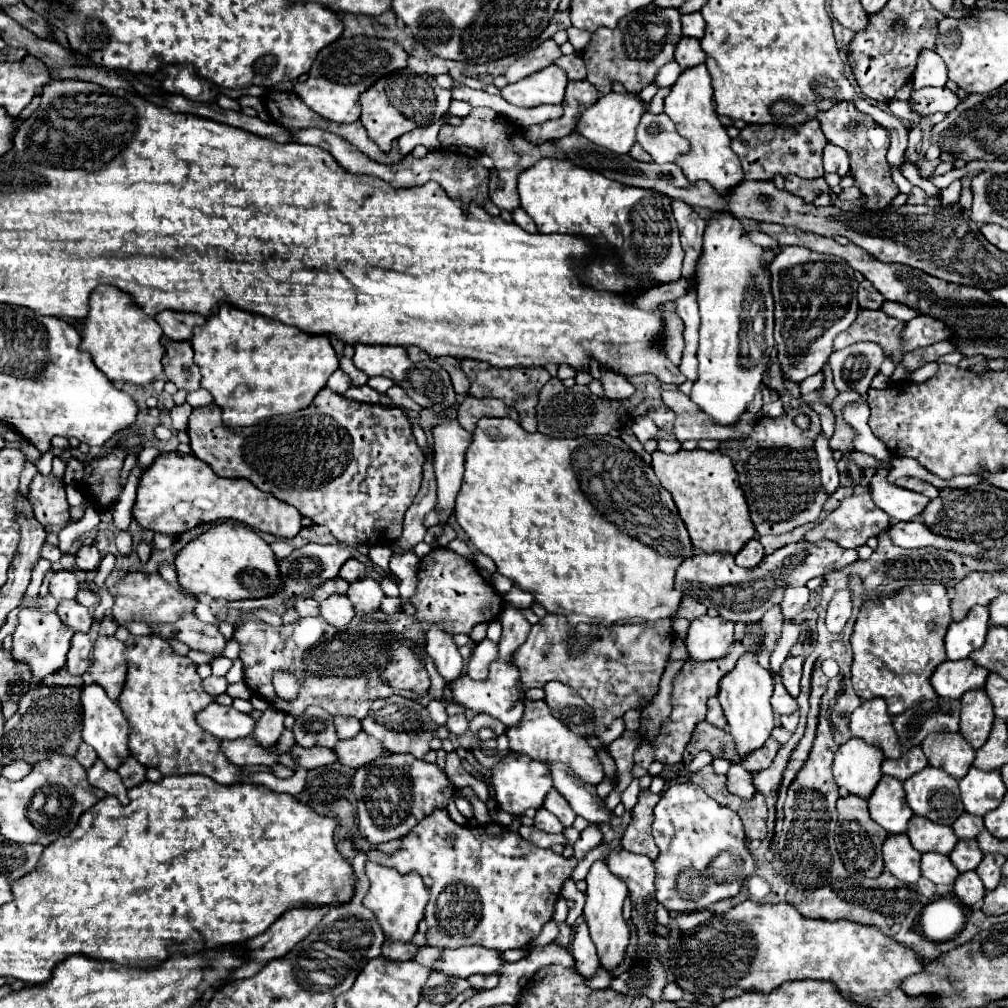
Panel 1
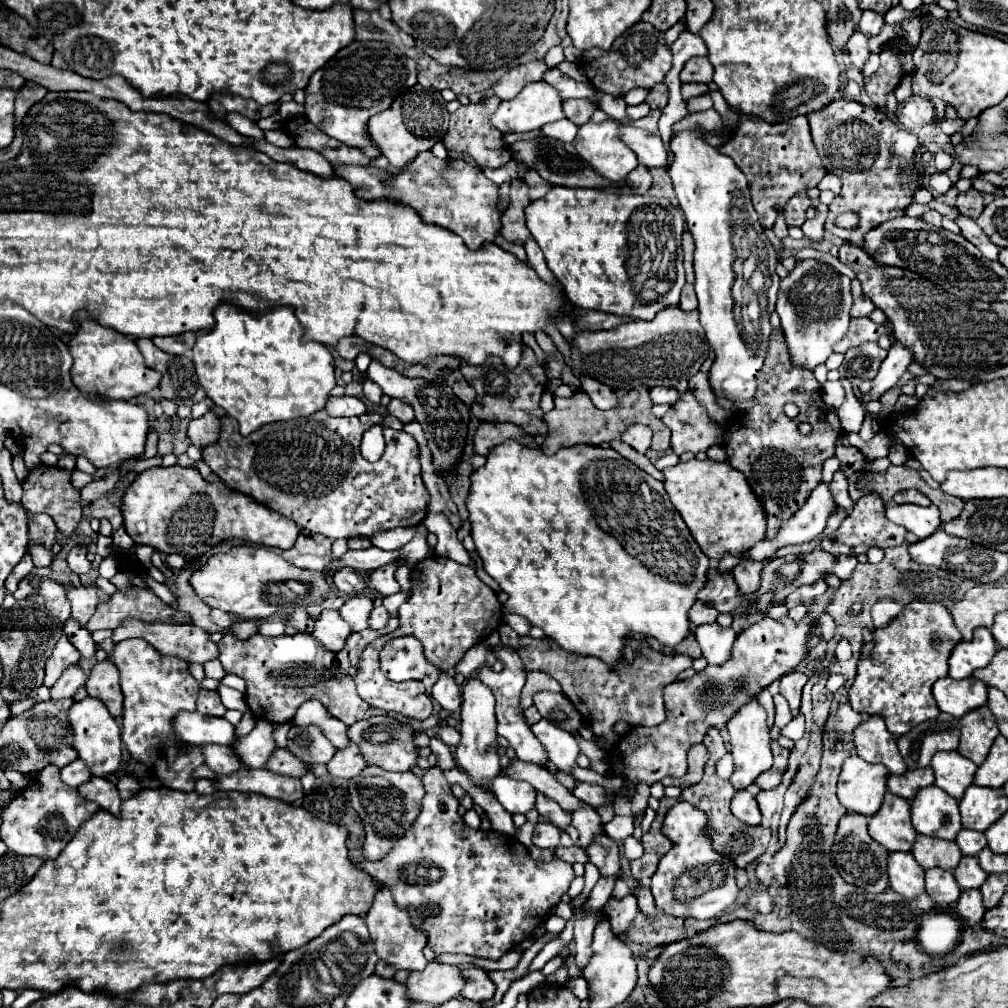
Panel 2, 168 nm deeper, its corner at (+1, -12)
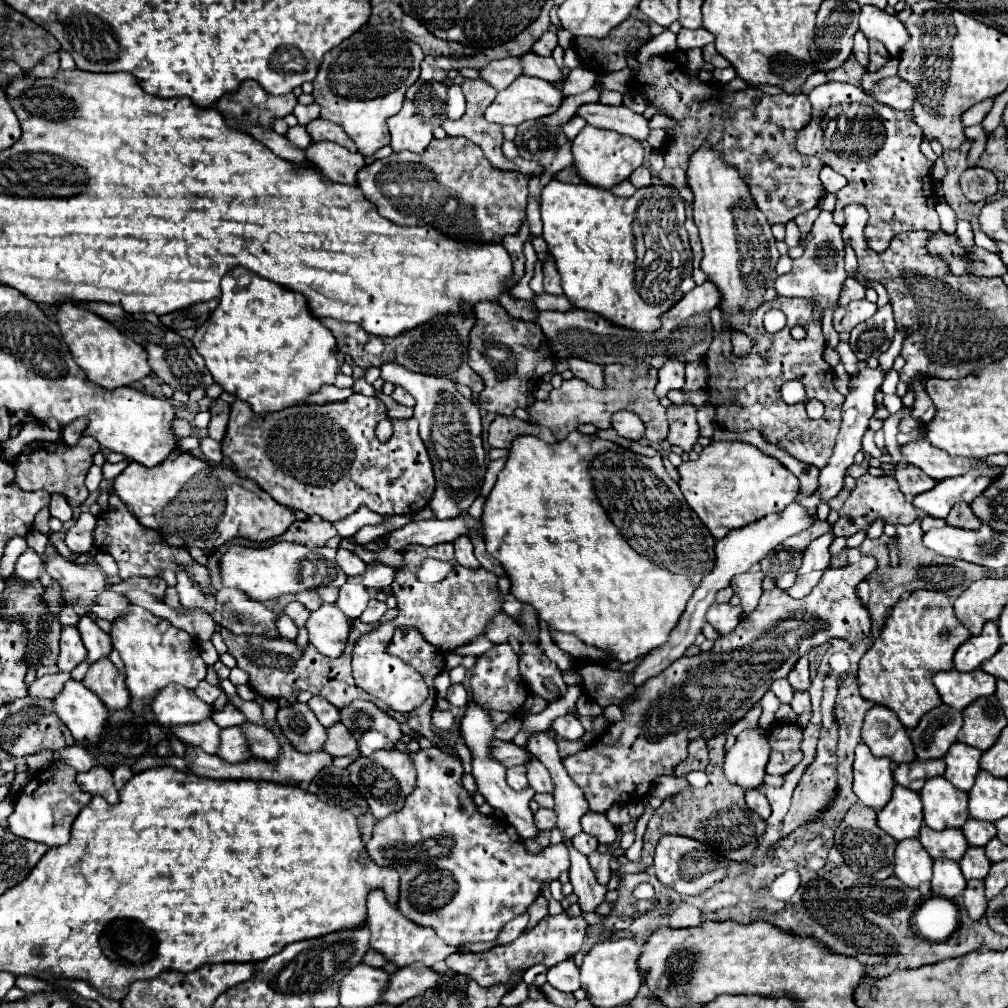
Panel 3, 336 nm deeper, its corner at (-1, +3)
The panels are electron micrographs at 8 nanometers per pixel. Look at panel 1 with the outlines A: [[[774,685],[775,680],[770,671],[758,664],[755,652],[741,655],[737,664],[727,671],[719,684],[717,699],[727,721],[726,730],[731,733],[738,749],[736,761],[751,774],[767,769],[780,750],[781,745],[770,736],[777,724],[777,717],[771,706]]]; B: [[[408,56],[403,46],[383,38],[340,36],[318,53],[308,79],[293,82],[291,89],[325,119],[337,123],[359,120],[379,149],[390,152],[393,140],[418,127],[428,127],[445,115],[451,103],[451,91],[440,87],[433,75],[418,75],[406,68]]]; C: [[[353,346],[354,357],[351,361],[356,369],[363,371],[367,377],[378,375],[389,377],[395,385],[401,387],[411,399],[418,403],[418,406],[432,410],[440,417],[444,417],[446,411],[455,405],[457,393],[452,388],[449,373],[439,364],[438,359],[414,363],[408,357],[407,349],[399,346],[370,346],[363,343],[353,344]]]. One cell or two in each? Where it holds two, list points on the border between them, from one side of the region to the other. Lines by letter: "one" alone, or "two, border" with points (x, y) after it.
A: two, border (771, 736), (762, 746), (752, 750), (738, 761)
B: two, border (405, 68), (382, 75), (358, 97), (360, 105), (359, 119)
C: one

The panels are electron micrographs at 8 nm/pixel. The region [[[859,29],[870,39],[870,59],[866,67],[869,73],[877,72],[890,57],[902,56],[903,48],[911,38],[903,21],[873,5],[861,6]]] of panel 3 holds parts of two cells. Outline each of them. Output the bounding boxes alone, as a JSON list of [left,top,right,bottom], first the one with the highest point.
[[859,5,911,59],[866,39,890,73]]

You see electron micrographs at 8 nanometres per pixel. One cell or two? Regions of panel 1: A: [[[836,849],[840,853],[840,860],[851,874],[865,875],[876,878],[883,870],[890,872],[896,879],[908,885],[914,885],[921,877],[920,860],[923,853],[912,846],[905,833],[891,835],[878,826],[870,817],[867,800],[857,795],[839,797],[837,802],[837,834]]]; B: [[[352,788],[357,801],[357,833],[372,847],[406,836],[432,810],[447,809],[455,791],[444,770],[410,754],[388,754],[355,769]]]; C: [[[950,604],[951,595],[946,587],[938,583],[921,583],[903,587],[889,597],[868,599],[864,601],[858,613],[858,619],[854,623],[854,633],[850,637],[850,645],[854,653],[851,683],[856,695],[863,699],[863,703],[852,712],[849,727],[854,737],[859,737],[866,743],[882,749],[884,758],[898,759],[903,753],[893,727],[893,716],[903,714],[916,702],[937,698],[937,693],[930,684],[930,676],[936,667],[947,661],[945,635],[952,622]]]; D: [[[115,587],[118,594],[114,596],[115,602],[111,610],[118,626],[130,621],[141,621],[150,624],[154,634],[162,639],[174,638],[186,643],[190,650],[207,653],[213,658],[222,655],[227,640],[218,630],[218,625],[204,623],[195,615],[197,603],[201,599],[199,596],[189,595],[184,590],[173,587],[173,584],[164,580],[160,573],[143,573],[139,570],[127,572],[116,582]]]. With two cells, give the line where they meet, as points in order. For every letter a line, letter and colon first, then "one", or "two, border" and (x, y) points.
A: two, border (889, 834), (880, 848), (885, 869)
B: one
C: two, border (863, 700), (879, 696), (885, 702), (886, 710), (892, 716)
D: two, border (194, 612), (185, 612), (173, 622), (150, 624)

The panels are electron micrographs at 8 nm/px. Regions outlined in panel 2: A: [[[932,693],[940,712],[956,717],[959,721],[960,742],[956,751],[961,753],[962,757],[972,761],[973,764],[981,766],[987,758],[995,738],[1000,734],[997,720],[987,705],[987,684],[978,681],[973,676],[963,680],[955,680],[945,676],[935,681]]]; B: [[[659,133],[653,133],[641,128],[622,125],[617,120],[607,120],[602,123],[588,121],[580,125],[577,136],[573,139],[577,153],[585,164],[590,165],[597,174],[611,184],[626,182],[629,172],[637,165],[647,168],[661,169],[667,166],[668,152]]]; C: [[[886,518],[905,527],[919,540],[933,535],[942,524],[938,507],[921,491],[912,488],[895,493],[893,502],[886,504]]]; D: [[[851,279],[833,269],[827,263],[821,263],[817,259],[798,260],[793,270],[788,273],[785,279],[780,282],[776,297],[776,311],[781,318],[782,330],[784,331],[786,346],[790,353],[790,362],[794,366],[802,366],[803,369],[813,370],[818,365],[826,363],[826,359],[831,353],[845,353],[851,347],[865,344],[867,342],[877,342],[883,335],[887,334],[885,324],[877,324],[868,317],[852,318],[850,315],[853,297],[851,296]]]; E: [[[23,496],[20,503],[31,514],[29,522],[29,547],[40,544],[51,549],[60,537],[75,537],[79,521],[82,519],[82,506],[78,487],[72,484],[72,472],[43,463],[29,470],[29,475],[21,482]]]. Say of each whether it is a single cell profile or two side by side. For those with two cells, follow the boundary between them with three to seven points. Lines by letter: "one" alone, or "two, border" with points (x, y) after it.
A: two, border (986, 704), (970, 709), (958, 720)
B: two, border (620, 124), (620, 139), (640, 163)
C: two, border (893, 502), (923, 506), (932, 504)
D: two, border (851, 317), (848, 329), (832, 347), (834, 351)
E: two, border (31, 515), (35, 512), (48, 514), (57, 525), (59, 535)

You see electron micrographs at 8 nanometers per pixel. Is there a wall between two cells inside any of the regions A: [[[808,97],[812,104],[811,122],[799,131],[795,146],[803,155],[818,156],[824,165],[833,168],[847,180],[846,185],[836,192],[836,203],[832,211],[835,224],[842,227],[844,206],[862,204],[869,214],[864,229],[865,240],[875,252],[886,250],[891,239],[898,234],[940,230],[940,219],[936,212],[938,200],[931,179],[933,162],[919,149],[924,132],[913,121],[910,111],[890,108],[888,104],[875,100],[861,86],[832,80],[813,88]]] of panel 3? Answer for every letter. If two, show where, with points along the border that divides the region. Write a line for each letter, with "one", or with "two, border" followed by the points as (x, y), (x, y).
A: one

